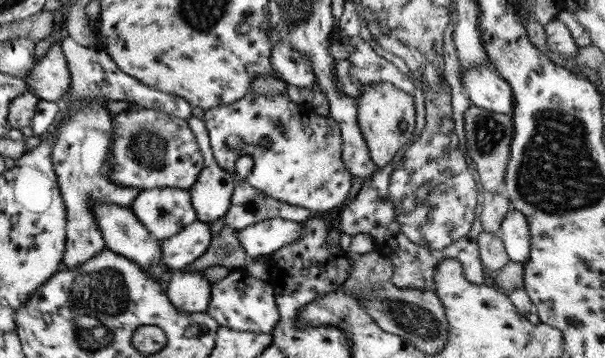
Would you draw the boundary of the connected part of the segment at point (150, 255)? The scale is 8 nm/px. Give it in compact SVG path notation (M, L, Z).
M92 202L94 203L95 216L100 231L104 237L106 247L116 254L120 254L140 266L154 268L162 264L162 247L160 241L146 229L140 220L136 219L129 207L118 206L112 202Z

